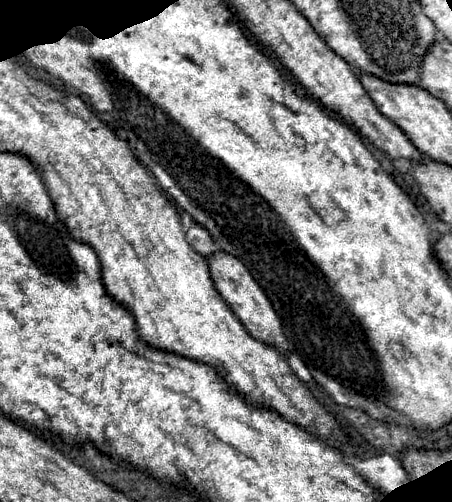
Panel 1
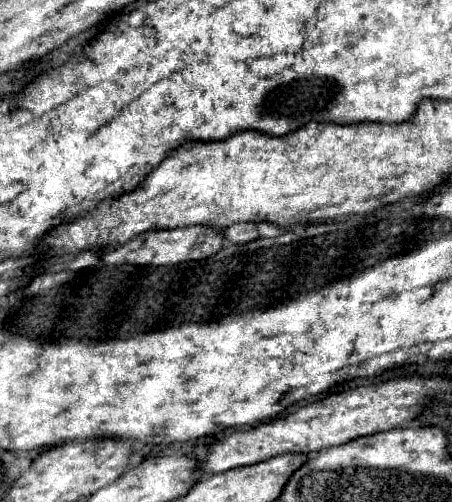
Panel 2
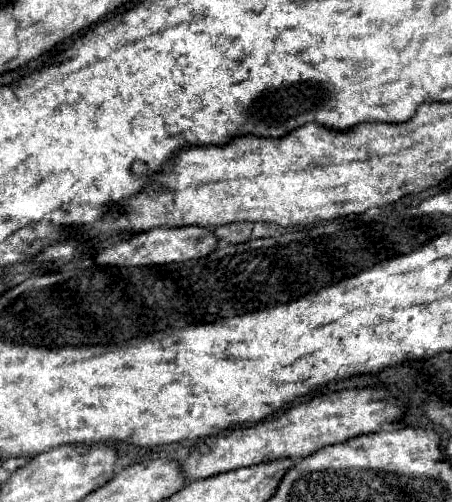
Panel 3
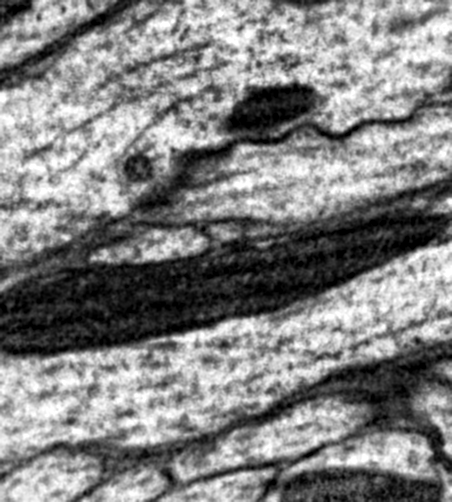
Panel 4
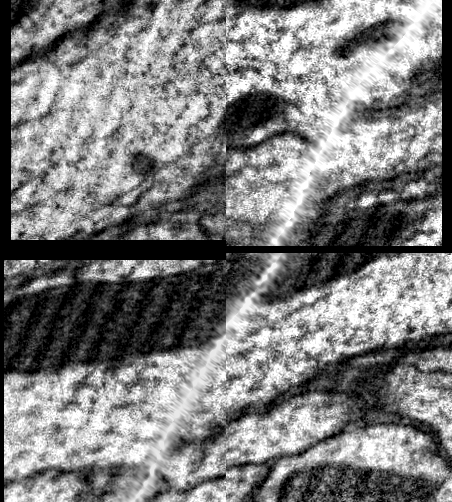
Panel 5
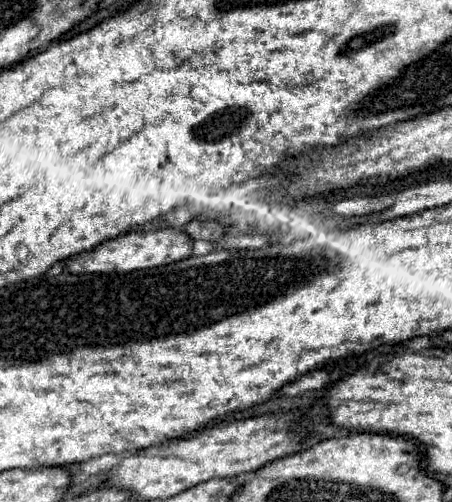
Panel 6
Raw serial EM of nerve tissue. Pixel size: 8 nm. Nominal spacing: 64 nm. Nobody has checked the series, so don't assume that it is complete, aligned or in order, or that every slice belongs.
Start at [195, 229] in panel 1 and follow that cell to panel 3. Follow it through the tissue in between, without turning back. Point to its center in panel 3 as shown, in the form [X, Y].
[238, 232]

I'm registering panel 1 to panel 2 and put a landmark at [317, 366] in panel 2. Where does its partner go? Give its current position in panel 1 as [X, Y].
[285, 117]

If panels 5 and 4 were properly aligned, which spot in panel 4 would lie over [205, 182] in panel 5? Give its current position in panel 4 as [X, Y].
[200, 186]

